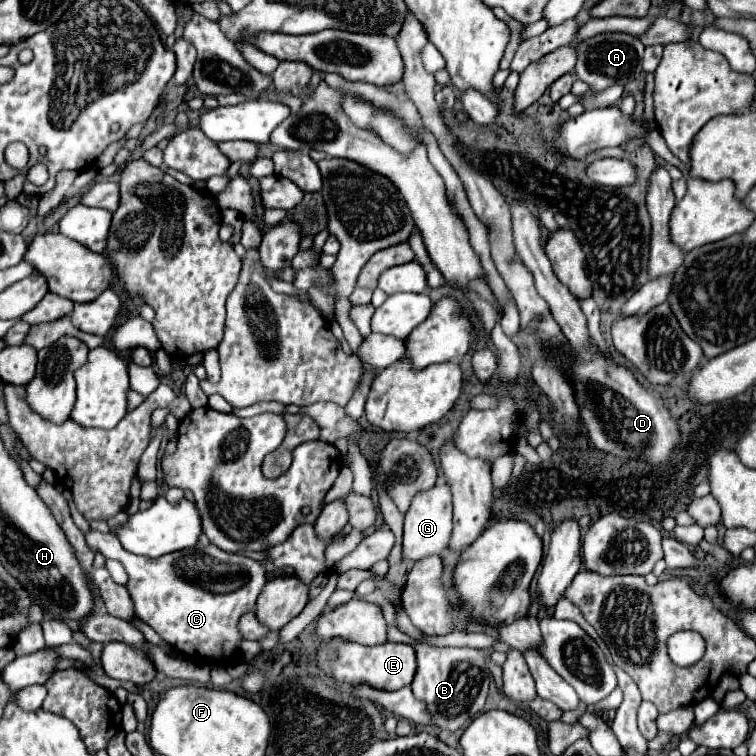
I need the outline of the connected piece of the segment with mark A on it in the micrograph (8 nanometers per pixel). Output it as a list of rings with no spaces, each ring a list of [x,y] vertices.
[[[598,34],[578,46],[576,76],[590,86],[592,92],[602,92],[612,84],[628,84],[642,72],[644,44],[630,34]]]

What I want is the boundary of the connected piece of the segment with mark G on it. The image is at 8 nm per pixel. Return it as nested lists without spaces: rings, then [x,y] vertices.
[[[436,484],[428,492],[418,492],[412,500],[410,510],[404,516],[404,540],[402,540],[402,558],[410,562],[418,562],[426,556],[440,554],[450,540],[452,532],[452,496],[448,484]]]

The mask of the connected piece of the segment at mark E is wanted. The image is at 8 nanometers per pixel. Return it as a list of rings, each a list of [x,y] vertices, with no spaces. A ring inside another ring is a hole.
[[[334,640],[318,652],[318,666],[342,684],[366,682],[380,690],[400,690],[404,686],[410,686],[414,680],[416,652],[410,644],[386,642],[386,644],[378,644],[378,646],[362,646],[362,644],[354,644],[354,642]]]

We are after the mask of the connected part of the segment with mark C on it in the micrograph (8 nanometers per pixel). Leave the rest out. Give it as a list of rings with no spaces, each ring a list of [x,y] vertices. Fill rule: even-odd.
[[[88,530],[84,538],[86,538],[86,544],[92,548],[92,552],[100,552],[104,558],[122,562],[122,566],[126,568],[130,576],[130,582],[126,588],[132,596],[136,616],[144,620],[150,628],[154,628],[170,646],[180,648],[180,652],[184,652],[190,658],[194,656],[206,662],[230,662],[238,654],[242,636],[236,624],[244,612],[254,610],[256,598],[262,592],[264,584],[268,582],[266,570],[260,562],[218,550],[214,544],[194,546],[182,552],[172,552],[168,556],[150,560],[146,556],[136,556],[136,554],[126,552],[112,532],[102,534],[98,530]]]

